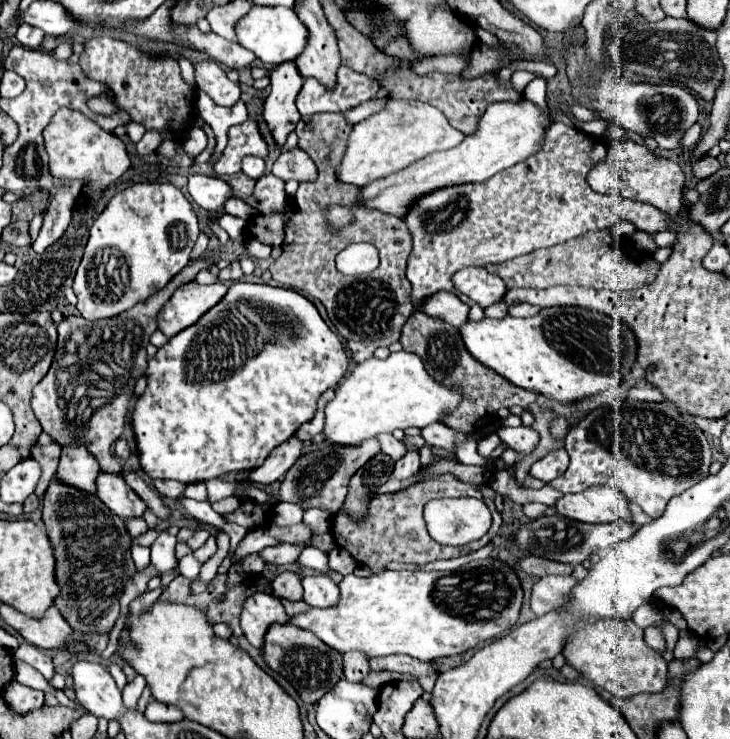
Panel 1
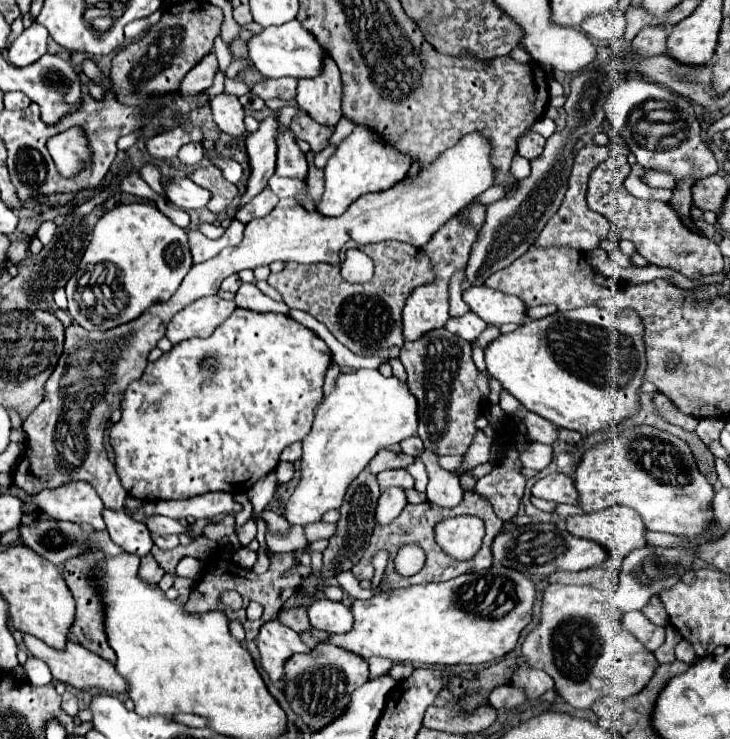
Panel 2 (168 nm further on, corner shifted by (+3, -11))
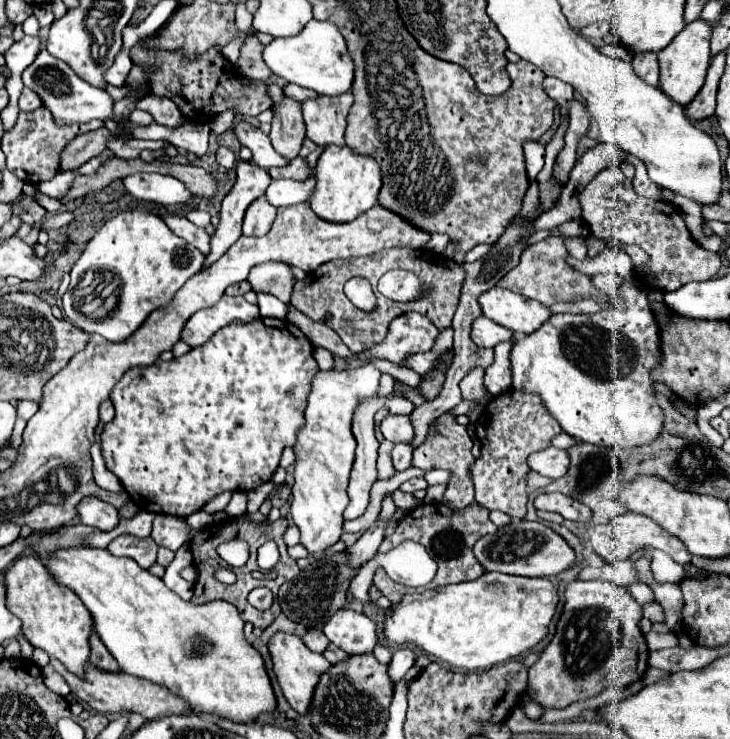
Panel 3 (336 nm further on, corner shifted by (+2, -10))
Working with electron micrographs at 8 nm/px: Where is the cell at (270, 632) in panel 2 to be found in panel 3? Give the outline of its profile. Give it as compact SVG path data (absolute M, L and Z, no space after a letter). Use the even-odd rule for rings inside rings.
M277 632L271 640L269 640L269 654L273 660L273 672L277 676L277 682L283 690L283 696L287 698L287 702L301 714L307 714L309 710L309 702L311 702L311 694L313 694L313 686L317 684L317 676L321 676L327 668L329 662L323 658L323 654L311 652L303 640L295 634L287 634L287 632Z

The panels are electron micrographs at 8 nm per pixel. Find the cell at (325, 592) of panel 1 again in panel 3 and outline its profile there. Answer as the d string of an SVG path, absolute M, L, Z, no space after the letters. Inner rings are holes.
M337 610L323 626L325 636L347 654L369 654L377 644L377 626L363 612Z

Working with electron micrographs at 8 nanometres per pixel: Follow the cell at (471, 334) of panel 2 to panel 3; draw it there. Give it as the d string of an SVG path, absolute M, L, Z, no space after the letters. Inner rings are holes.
M479 316L479 318L473 320L471 340L481 348L493 348L495 344L499 344L503 340L511 340L511 338L513 338L511 330L495 324L487 316Z

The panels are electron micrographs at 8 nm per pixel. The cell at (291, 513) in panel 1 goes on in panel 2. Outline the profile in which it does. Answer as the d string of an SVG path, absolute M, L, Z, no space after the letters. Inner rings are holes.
M356 369L344 371L336 379L336 387L332 393L324 395L324 399L316 407L316 417L310 433L302 441L302 457L300 457L300 481L286 503L284 517L292 525L308 525L318 523L322 515L330 509L338 509L344 501L344 495L350 483L360 475L360 471L370 463L370 459L388 445L400 443L406 437L416 435L418 429L418 403L410 393L408 385L396 377L384 377L378 369Z

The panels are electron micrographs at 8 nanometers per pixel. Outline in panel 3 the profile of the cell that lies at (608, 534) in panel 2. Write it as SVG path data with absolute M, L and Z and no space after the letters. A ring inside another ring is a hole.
M627 512L617 516L613 522L605 522L605 524L597 524L597 526L589 526L587 528L587 538L591 548L607 562L619 562L619 560L627 560L631 554L635 554L641 546L653 546L657 550L663 550L665 554L669 554L677 564L685 564L689 562L691 554L685 550L683 542L675 536L671 536L669 532L661 530L661 526L657 526L651 518L637 514L637 512Z

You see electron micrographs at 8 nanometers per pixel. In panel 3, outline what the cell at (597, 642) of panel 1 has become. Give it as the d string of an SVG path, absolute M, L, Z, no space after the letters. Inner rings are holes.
M575 580L567 584L565 604L557 622L555 636L543 648L543 652L539 654L539 660L529 668L529 688L533 692L533 698L543 708L565 708L573 702L593 698L601 694L605 688L611 688L611 686L627 688L637 680L641 680L645 670L649 668L647 642L639 630L641 616L643 616L641 606L635 604L635 600L625 590L625 586L617 586L613 582L603 582L603 580L595 580L595 582Z

